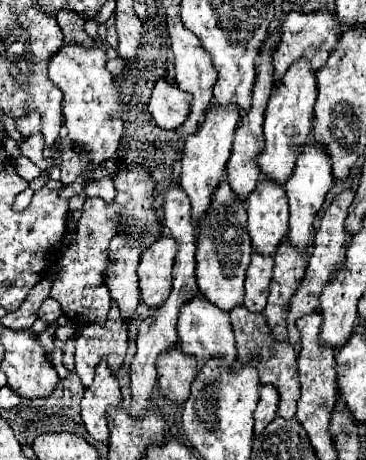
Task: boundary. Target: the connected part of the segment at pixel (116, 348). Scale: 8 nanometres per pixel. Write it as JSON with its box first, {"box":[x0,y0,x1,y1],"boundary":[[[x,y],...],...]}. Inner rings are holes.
{"box":[75,305,127,387],"boundary":[[[111,305],[105,325],[93,323],[83,327],[75,343],[75,371],[85,387],[91,385],[95,367],[101,359],[107,361],[111,373],[117,373],[127,351],[127,323],[119,317],[117,305]]]}

